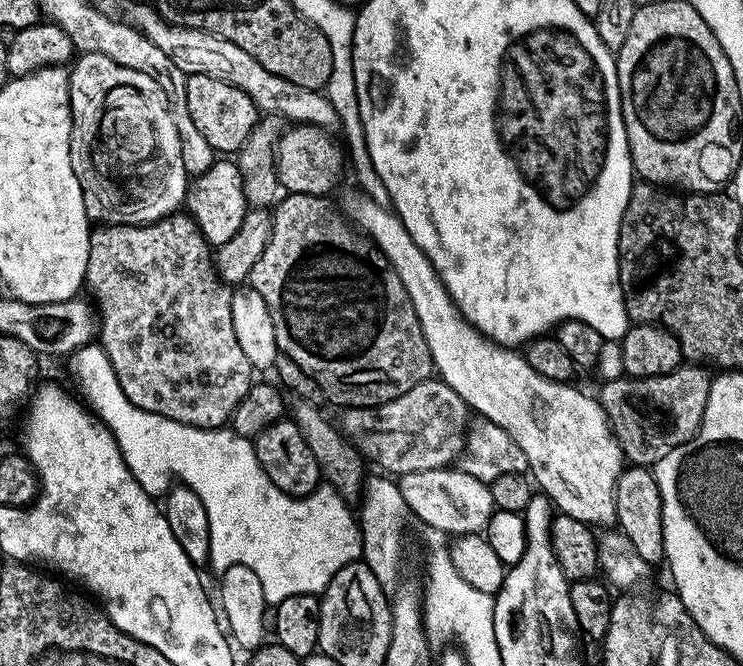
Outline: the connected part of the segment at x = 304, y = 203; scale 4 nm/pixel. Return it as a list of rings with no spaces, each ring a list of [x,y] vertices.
[[[289,192],[279,204],[275,205],[272,212],[272,233],[261,257],[254,264],[250,287],[260,293],[263,301],[266,302],[266,307],[273,318],[274,334],[279,351],[283,355],[289,356],[294,362],[298,362],[298,366],[302,366],[302,370],[306,370],[306,374],[310,374],[310,378],[314,378],[314,382],[325,397],[329,396],[334,403],[340,404],[341,409],[373,408],[406,394],[406,390],[414,390],[414,386],[418,386],[418,382],[429,379],[434,372],[432,355],[430,346],[426,346],[426,334],[422,334],[418,314],[410,302],[410,294],[406,294],[406,286],[402,286],[402,278],[398,278],[396,271],[388,265],[388,259],[380,253],[379,248],[363,232],[353,227],[343,215],[335,216],[334,213],[328,212],[328,202],[322,196]]]

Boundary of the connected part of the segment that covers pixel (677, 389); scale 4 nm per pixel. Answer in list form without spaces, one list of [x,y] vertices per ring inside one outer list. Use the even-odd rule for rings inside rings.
[[[685,363],[683,366],[654,378],[621,378],[619,380],[606,380],[599,386],[598,399],[612,422],[612,433],[620,440],[624,451],[625,461],[632,466],[655,466],[670,450],[674,450],[679,444],[684,444],[695,436],[700,429],[700,423],[704,421],[706,414],[706,402],[710,398],[710,386],[713,377],[708,376],[707,367]]]

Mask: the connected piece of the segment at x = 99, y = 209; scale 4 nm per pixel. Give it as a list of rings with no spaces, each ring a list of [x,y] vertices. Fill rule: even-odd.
[[[97,52],[83,53],[79,59],[68,72],[68,93],[72,107],[70,166],[74,166],[74,174],[84,191],[89,221],[100,226],[153,224],[173,215],[179,209],[176,207],[185,203],[190,177],[186,166],[182,166],[182,142],[178,138],[178,126],[174,126],[162,86],[158,86],[150,74],[118,66]]]

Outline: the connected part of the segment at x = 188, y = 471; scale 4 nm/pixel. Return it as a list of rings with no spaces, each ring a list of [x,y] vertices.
[[[93,342],[79,348],[69,357],[68,363],[84,394],[83,399],[107,425],[112,437],[118,442],[126,466],[142,486],[142,490],[159,493],[160,476],[173,472],[181,485],[198,494],[209,515],[210,524],[210,567],[221,574],[230,566],[249,567],[257,574],[262,590],[267,594],[291,594],[294,592],[323,593],[328,583],[347,564],[361,559],[360,525],[349,505],[340,497],[335,488],[321,486],[309,496],[288,496],[270,478],[256,457],[255,443],[249,437],[240,436],[231,430],[209,430],[191,428],[189,424],[174,422],[165,416],[142,410],[125,397],[117,375],[114,374],[109,356],[99,343]]]

